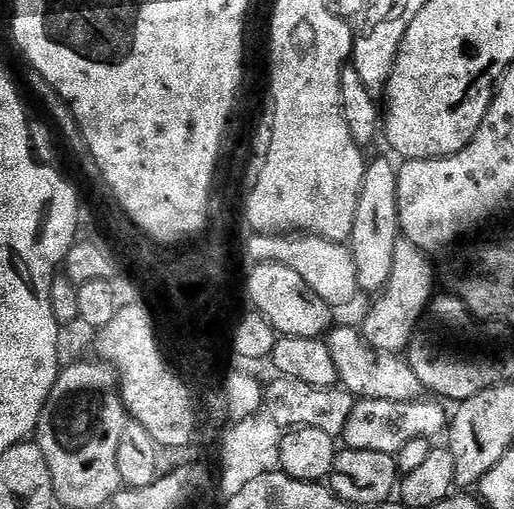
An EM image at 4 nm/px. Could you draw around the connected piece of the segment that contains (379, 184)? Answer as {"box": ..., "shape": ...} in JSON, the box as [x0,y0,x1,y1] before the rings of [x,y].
{"box":[348,158,402,296],"shape":[[[377,158],[368,163],[363,176],[363,188],[359,192],[359,204],[355,204],[355,224],[351,228],[351,236],[348,240],[348,248],[353,253],[355,260],[355,272],[357,273],[357,288],[362,295],[376,296],[387,284],[387,276],[391,276],[391,259],[395,257],[395,244],[402,237],[399,224],[399,208],[397,207],[397,166],[389,163],[385,158]]]}

